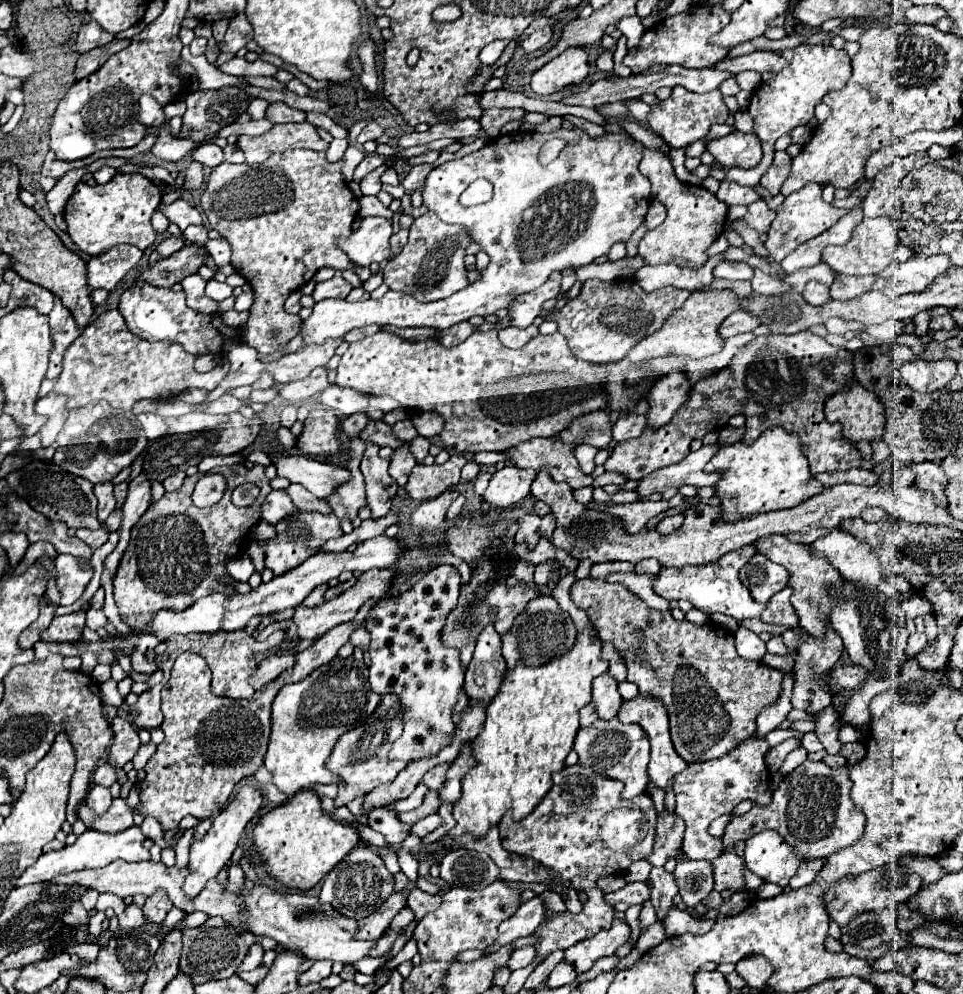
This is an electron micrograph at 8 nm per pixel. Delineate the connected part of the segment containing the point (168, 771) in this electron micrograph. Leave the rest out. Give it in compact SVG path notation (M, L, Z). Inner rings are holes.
M343 622L317 638L313 646L295 656L297 662L291 670L285 670L279 678L263 686L263 690L257 690L251 700L231 700L211 694L207 680L211 670L207 662L191 652L181 654L175 660L171 682L161 690L161 710L165 716L161 730L165 732L165 740L145 766L147 778L139 788L143 802L139 812L155 816L163 830L175 830L187 814L203 820L213 810L224 808L241 778L251 776L263 764L271 730L271 702L277 692L285 684L299 682L321 664L331 662L337 650L349 642L351 632L353 624Z

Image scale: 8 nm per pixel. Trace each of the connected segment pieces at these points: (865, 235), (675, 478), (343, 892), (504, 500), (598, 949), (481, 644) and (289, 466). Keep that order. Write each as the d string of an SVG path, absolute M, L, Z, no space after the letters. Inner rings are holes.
M863 218L863 222L853 230L853 236L843 246L827 246L823 250L823 262L829 264L839 274L849 276L867 276L873 272L883 272L887 264L895 260L897 246L897 228L891 218Z
M707 444L701 446L697 452L689 452L683 462L665 466L661 470L655 470L653 474L645 476L641 484L637 486L639 498L645 498L653 492L665 492L667 488L679 488L683 484L691 486L713 486L719 482L721 472L705 472L705 464L713 458L713 454L719 450L719 444Z
M357 848L351 854L347 854L327 876L319 894L319 900L323 904L335 906L337 912L349 918L363 920L373 910L381 906L383 900L393 892L393 874L385 868L379 854L375 854L369 848Z
M505 466L497 470L483 494L483 500L497 508L507 508L523 500L529 490L531 482L535 480L535 470L521 470L517 466Z
M615 920L609 930L601 930L593 938L587 938L587 940L567 948L563 962L573 964L577 974L585 974L593 968L593 964L599 958L611 956L623 942L627 942L629 934L631 934L629 926L621 920Z
M487 626L477 638L473 660L465 672L465 694L473 702L489 706L499 692L505 672L507 664L501 656L501 636L493 626Z
M279 456L273 458L273 464L277 466L279 476L305 486L317 498L331 496L339 484L351 478L351 472L347 468L337 468L305 456Z

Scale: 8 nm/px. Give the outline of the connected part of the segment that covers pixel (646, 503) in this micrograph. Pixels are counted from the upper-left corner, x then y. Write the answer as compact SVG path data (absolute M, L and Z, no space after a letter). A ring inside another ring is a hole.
M637 500L633 504L587 504L587 508L599 508L599 510L605 510L617 518L623 520L623 528L629 532L629 534L635 534L639 532L651 518L663 514L669 510L669 502L667 500L657 500L657 502L651 502L651 500Z

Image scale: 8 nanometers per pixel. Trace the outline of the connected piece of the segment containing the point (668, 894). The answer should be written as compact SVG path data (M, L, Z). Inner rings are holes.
M653 868L649 874L651 880L651 902L657 910L657 918L663 920L667 910L671 908L671 900L677 894L675 874L667 872L665 868Z

